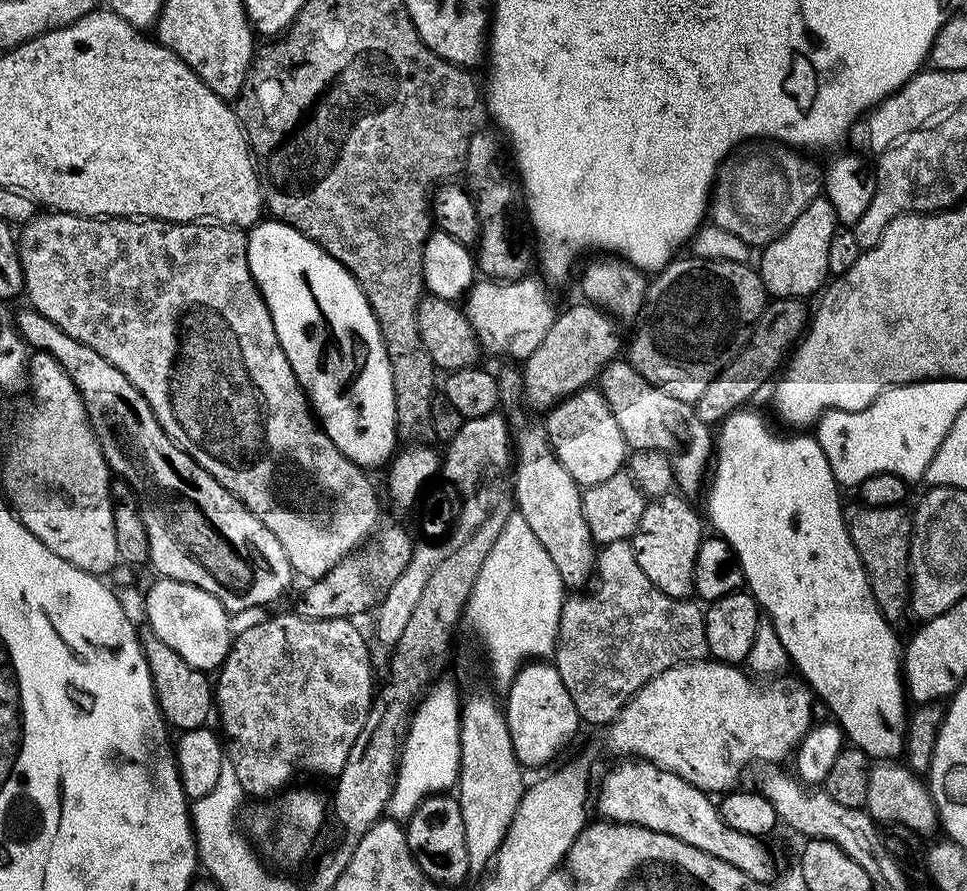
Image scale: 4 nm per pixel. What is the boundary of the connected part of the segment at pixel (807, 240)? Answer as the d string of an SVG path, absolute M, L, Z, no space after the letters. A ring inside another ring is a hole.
M818 198L810 202L810 206L806 206L806 210L798 214L798 218L794 218L794 226L790 226L790 230L774 238L774 242L763 245L761 252L764 253L760 256L758 271L764 283L764 291L769 297L782 300L809 298L812 295L815 297L825 287L829 279L826 258L830 238L834 238L837 227L834 206L827 198Z

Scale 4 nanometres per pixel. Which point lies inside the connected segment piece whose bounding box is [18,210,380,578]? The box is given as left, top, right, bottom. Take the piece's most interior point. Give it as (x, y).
(174, 306)

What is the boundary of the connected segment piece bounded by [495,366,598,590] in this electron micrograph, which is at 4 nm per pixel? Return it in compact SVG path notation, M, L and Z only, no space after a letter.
M508 366L495 373L500 394L499 407L514 429L514 467L510 472L512 496L516 499L515 511L534 530L534 538L542 542L554 570L562 578L565 589L580 590L593 579L596 570L597 545L586 526L582 510L582 488L574 478L570 478L566 466L558 462L548 441L548 429L543 423L528 424L524 417L524 378L521 369Z

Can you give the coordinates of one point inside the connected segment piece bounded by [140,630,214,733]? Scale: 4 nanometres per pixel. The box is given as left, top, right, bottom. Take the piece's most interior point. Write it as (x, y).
(185, 696)

